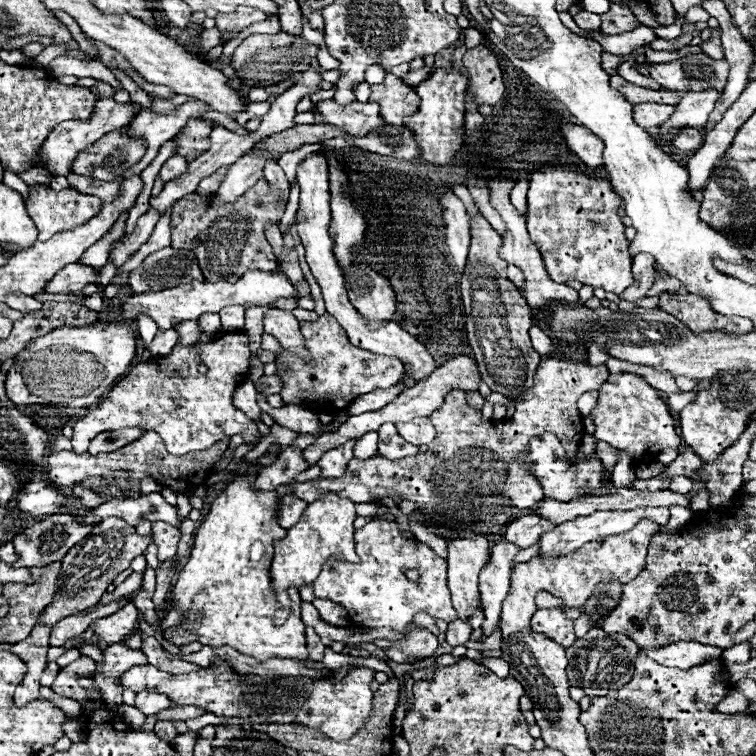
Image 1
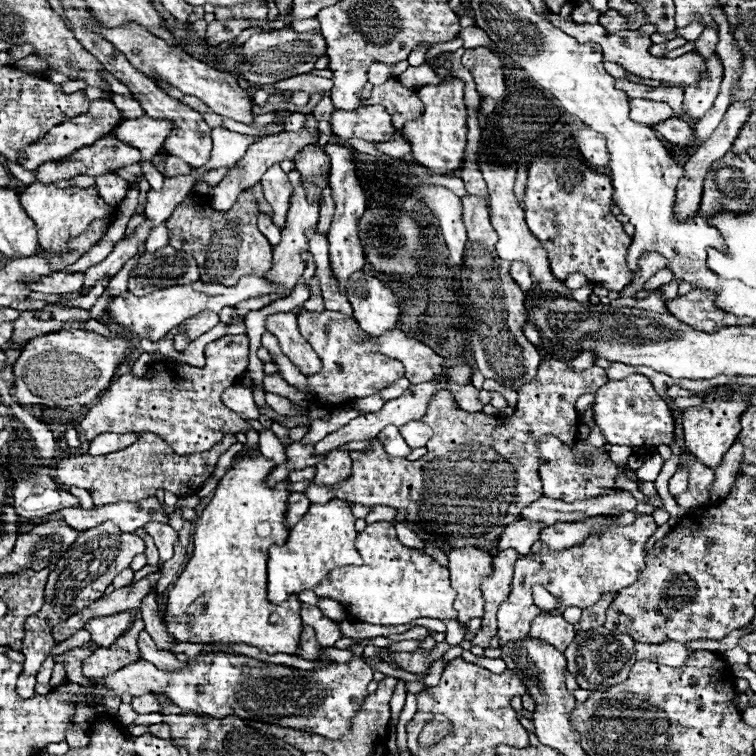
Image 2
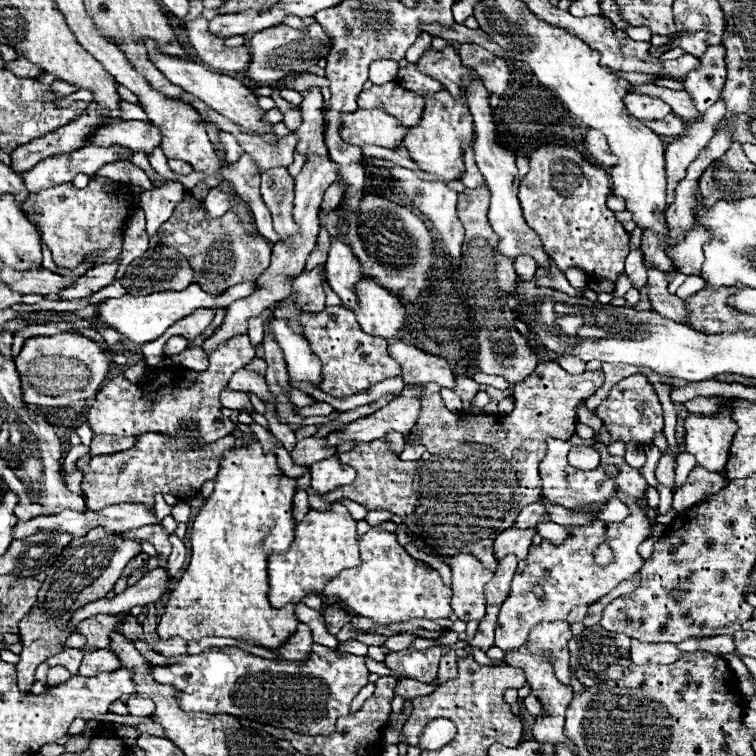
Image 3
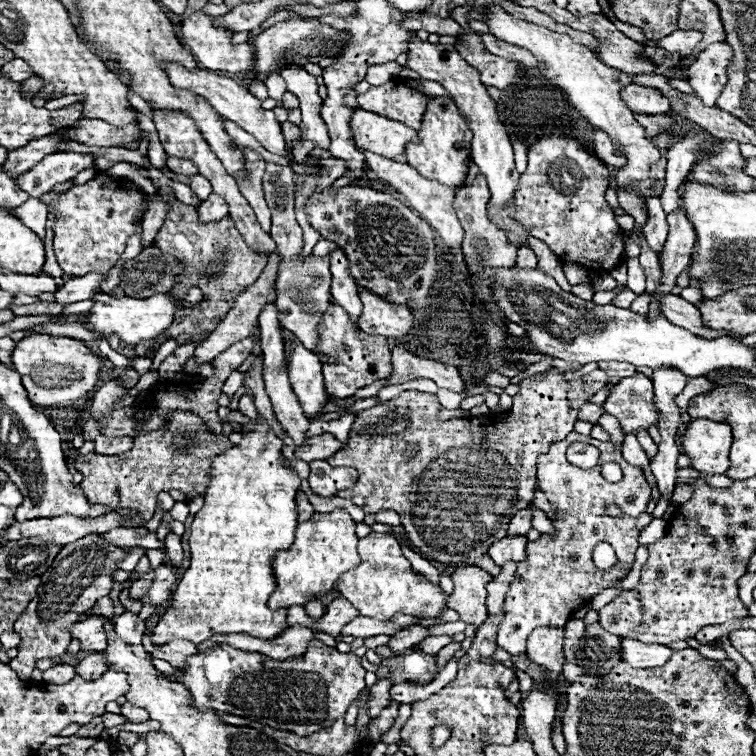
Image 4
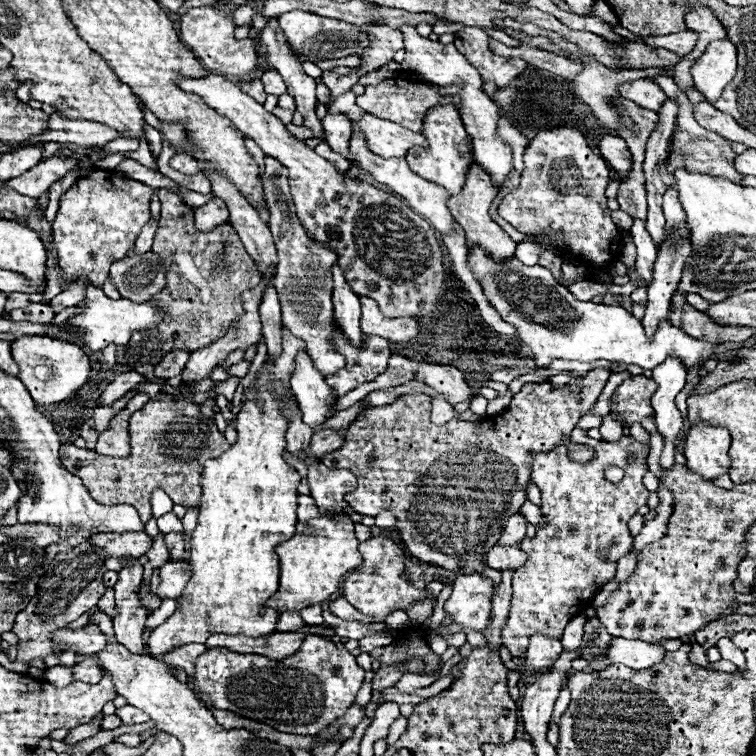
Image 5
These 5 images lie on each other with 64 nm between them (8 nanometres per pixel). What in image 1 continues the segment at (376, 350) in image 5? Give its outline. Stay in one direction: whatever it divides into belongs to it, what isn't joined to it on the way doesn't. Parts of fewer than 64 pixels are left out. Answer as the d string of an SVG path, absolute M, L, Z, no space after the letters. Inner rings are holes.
M322 314L312 324L304 322L300 328L304 336L304 348L314 360L314 366L308 366L300 356L282 350L276 360L276 374L282 380L280 396L286 406L296 404L318 414L336 414L340 410L346 410L354 398L366 392L396 386L404 374L404 364L398 358L372 354L364 348L354 346L346 336L346 330L330 314Z

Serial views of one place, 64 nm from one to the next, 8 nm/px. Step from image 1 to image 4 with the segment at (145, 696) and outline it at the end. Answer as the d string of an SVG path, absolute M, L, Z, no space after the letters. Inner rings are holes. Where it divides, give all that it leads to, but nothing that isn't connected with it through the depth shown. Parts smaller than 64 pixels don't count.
M126 702L126 704L122 704L122 716L126 716L130 722L144 722L144 720L148 720L148 710L144 710L132 702Z

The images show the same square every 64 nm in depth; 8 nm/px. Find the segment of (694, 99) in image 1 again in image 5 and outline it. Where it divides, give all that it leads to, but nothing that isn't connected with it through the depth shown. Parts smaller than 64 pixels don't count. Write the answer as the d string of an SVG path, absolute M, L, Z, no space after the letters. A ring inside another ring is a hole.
M728 38L710 42L706 52L694 62L690 70L694 78L694 88L704 94L708 104L720 98L724 86L734 78L734 72L736 72L736 48Z

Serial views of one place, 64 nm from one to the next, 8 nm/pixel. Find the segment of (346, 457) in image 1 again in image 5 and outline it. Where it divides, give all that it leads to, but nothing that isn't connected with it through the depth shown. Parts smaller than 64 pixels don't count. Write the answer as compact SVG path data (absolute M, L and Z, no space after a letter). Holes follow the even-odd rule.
M322 462L308 468L308 484L312 498L316 500L320 512L338 514L346 512L344 494L356 488L356 476L348 468L328 468Z

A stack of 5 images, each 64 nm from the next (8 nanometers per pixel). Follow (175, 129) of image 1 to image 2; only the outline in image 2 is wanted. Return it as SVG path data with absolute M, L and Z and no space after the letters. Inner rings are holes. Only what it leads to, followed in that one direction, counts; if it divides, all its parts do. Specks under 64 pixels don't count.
M144 114L134 120L124 120L120 126L116 126L116 130L112 130L112 134L122 142L128 142L130 146L138 148L144 160L148 162L164 146L164 140L172 132L172 126L174 122L154 120L148 118L148 114ZM136 164L136 166L126 166L126 168L118 170L116 174L118 174L120 178L124 178L126 182L138 182L138 178L142 176L142 170L140 170L140 166Z

